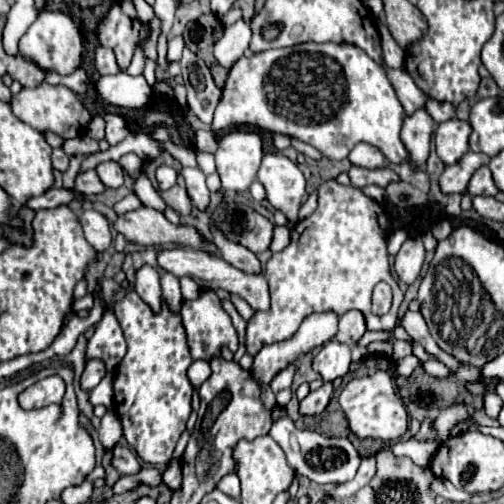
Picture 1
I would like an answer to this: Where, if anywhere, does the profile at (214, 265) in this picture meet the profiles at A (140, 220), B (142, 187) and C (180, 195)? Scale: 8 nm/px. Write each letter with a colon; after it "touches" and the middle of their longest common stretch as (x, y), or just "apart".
A: touches (199, 249)
B: apart
C: apart

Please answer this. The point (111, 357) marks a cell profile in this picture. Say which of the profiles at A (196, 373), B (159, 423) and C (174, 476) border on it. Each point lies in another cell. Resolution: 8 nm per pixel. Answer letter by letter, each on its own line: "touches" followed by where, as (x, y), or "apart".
A: apart
B: touches (124, 337)
C: apart

